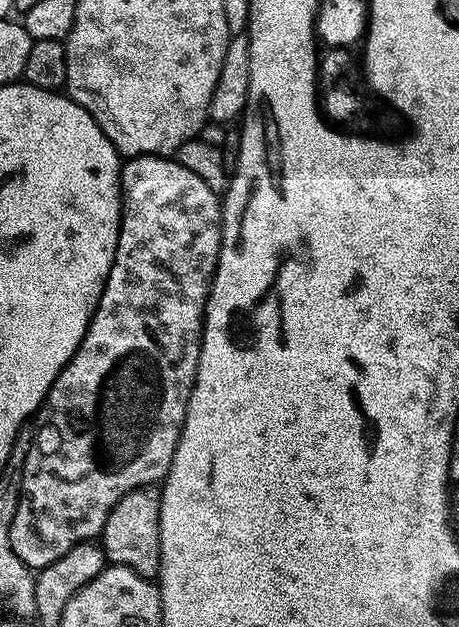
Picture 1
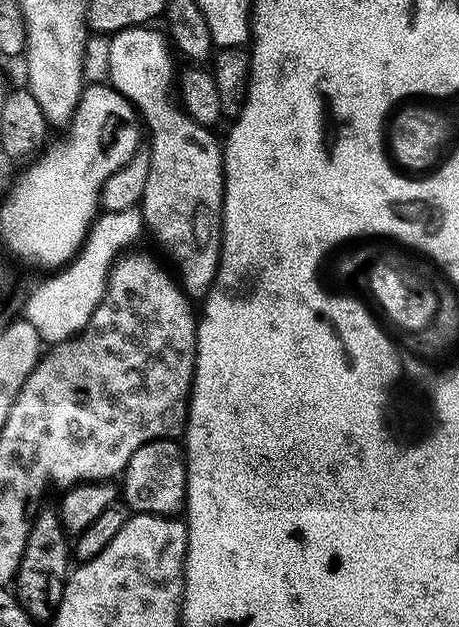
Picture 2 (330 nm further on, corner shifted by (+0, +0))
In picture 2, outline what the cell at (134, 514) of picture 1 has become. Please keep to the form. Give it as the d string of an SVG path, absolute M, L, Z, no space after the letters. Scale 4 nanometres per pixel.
M175 439L151 440L146 446L138 446L124 468L122 481L122 500L124 498L129 509L141 516L162 516L172 518L176 512L185 507L188 490L188 466L186 452L183 447L176 445Z

